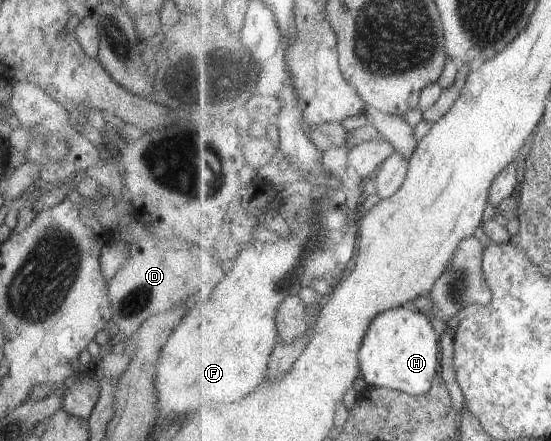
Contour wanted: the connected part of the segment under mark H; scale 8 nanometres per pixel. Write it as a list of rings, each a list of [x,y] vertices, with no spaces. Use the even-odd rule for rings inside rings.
[[[410,304],[378,314],[367,329],[360,348],[360,365],[368,385],[397,389],[419,396],[429,392],[439,374],[441,338],[431,322],[431,314],[419,312]]]

